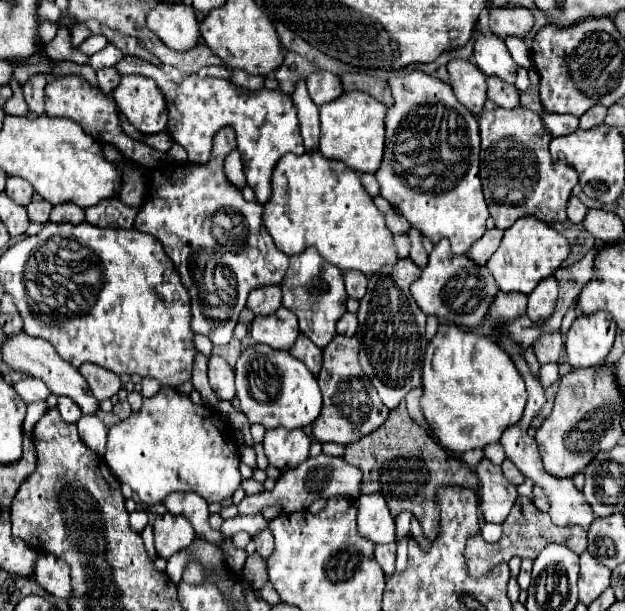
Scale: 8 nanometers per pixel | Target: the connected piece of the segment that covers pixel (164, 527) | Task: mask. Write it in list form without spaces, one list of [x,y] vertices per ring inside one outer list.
[[[170,512],[162,514],[154,522],[154,538],[156,552],[162,558],[170,558],[172,554],[188,548],[194,540],[194,528],[184,516],[174,516]]]

